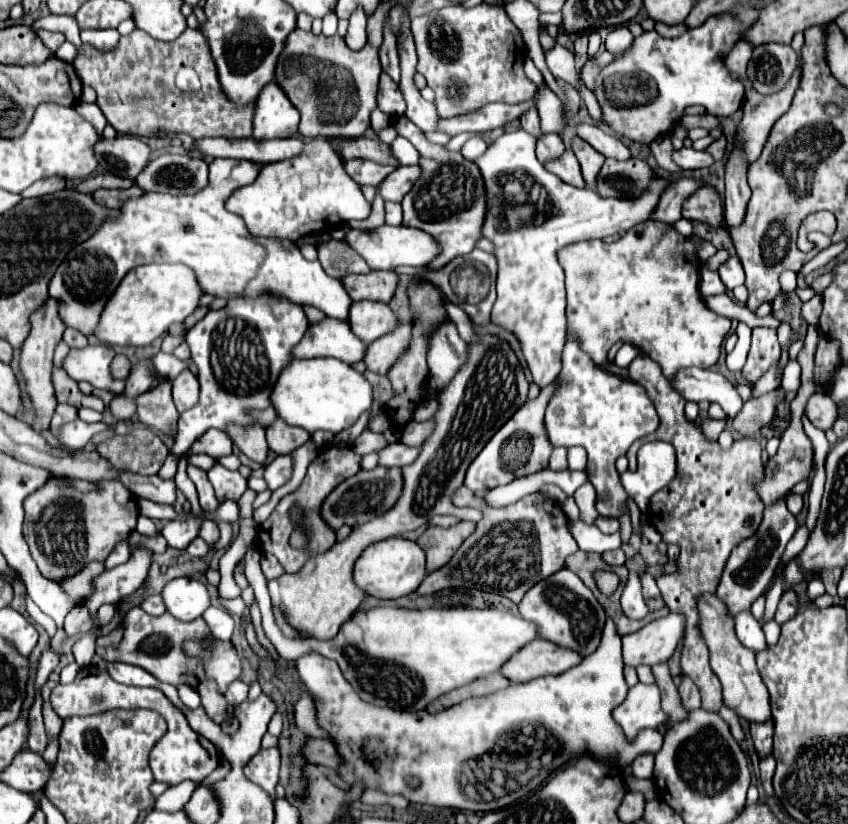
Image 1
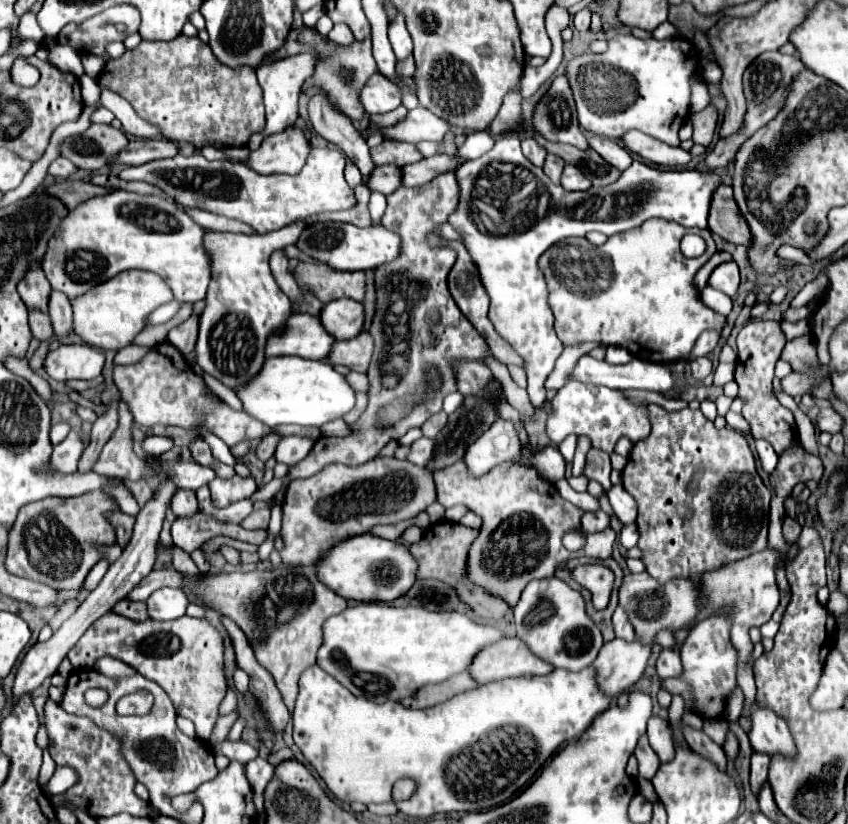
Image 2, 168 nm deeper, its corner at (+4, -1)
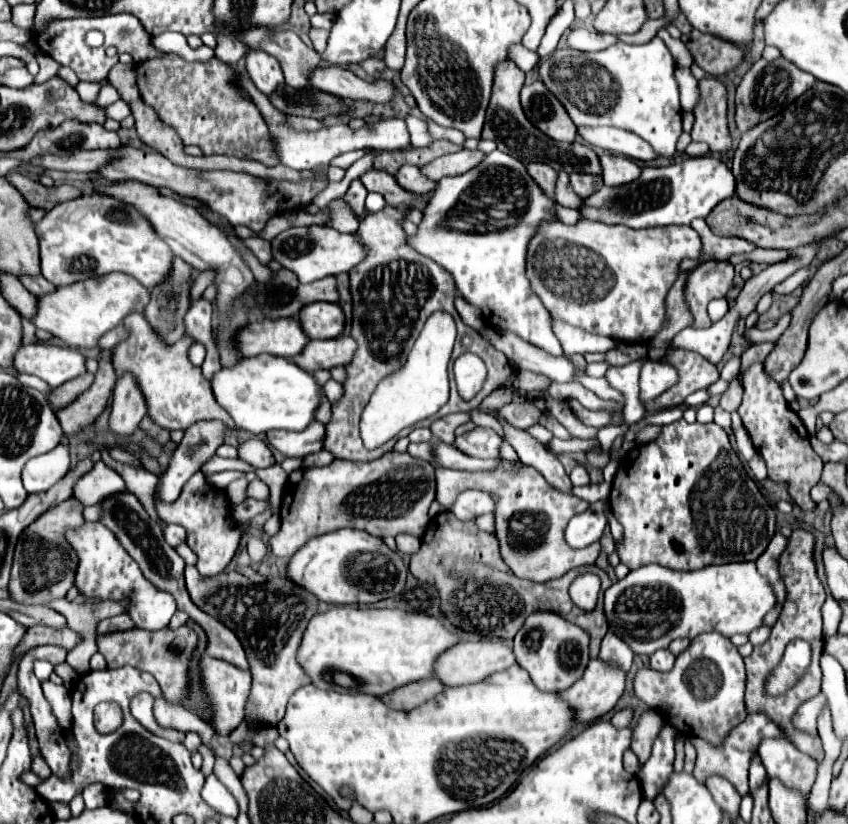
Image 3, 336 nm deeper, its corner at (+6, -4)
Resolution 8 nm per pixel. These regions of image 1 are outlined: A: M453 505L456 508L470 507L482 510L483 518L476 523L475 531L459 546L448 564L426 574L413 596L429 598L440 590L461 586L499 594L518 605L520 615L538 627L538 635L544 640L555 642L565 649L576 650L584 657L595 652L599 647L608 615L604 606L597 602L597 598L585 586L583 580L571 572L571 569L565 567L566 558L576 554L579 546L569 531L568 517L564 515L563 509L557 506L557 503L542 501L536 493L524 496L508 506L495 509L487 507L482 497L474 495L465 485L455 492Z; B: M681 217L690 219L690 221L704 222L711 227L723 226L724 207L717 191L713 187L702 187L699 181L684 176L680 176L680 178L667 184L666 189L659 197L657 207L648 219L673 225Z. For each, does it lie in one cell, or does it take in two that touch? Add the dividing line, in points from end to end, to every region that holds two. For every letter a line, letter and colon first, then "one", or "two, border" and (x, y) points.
A: two, border (564, 567), (537, 581), (522, 596), (518, 604)
B: two, border (701, 186), (684, 200), (680, 211), (682, 216)

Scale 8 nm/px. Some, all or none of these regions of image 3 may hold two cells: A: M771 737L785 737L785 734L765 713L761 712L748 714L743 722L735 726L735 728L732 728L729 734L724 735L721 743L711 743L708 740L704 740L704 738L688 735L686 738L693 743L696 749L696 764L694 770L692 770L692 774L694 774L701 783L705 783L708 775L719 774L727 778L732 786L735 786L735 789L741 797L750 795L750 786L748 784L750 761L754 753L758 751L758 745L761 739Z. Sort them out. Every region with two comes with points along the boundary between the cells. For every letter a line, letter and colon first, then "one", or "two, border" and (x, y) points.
A: one

